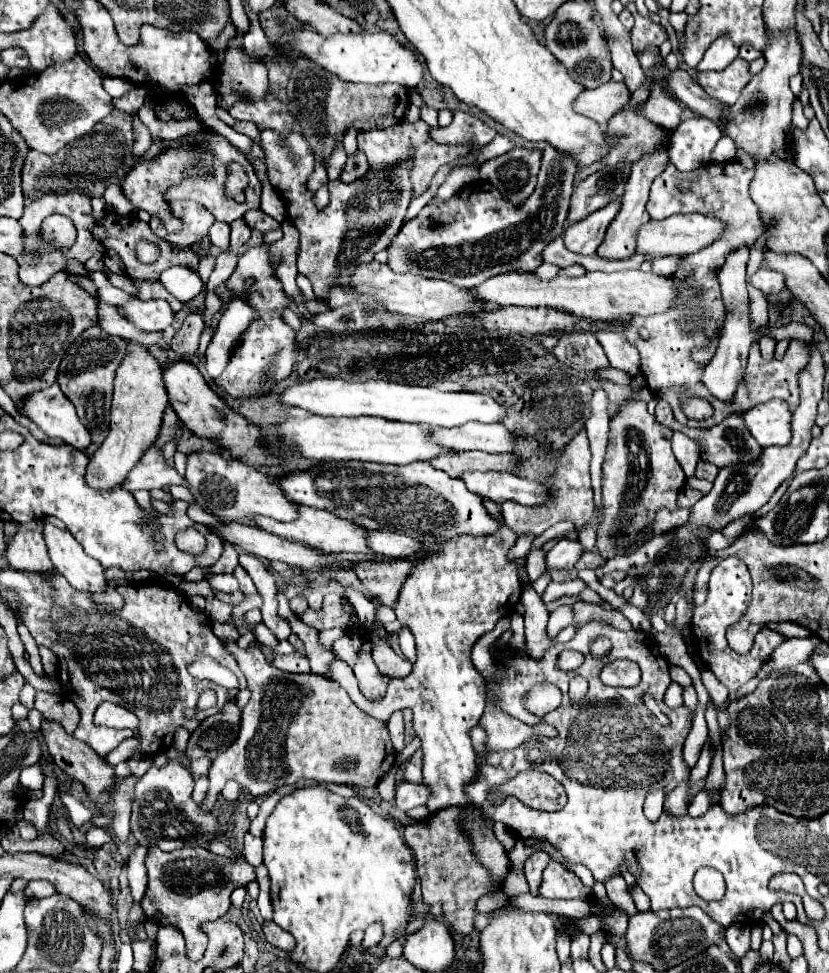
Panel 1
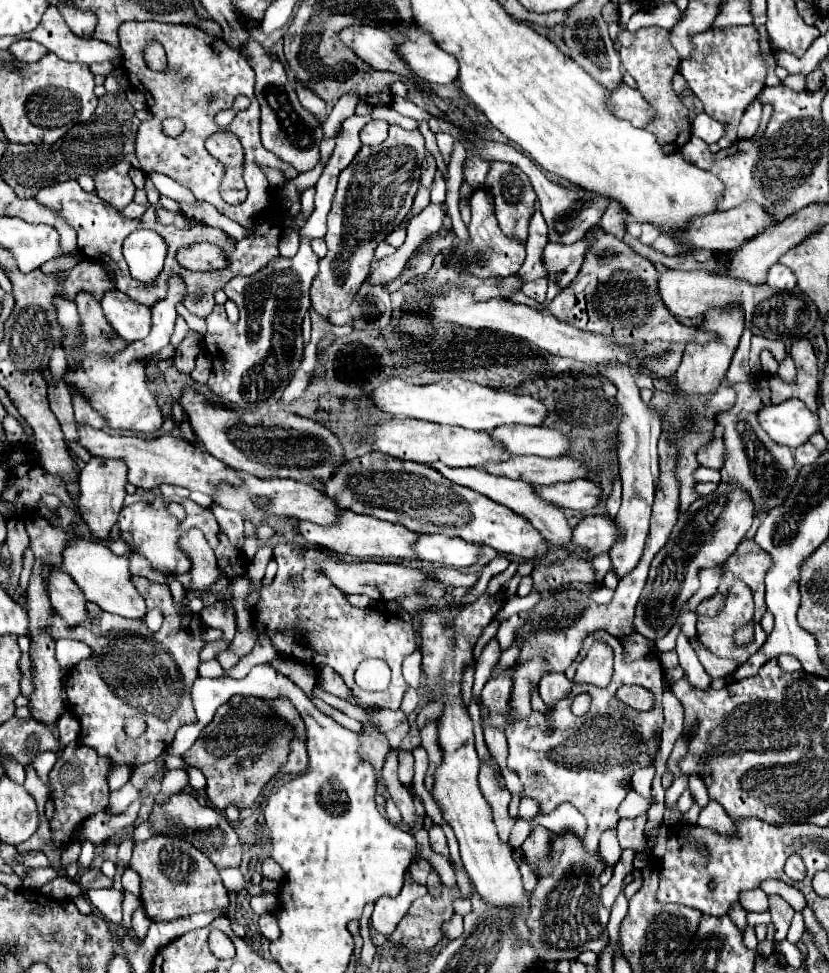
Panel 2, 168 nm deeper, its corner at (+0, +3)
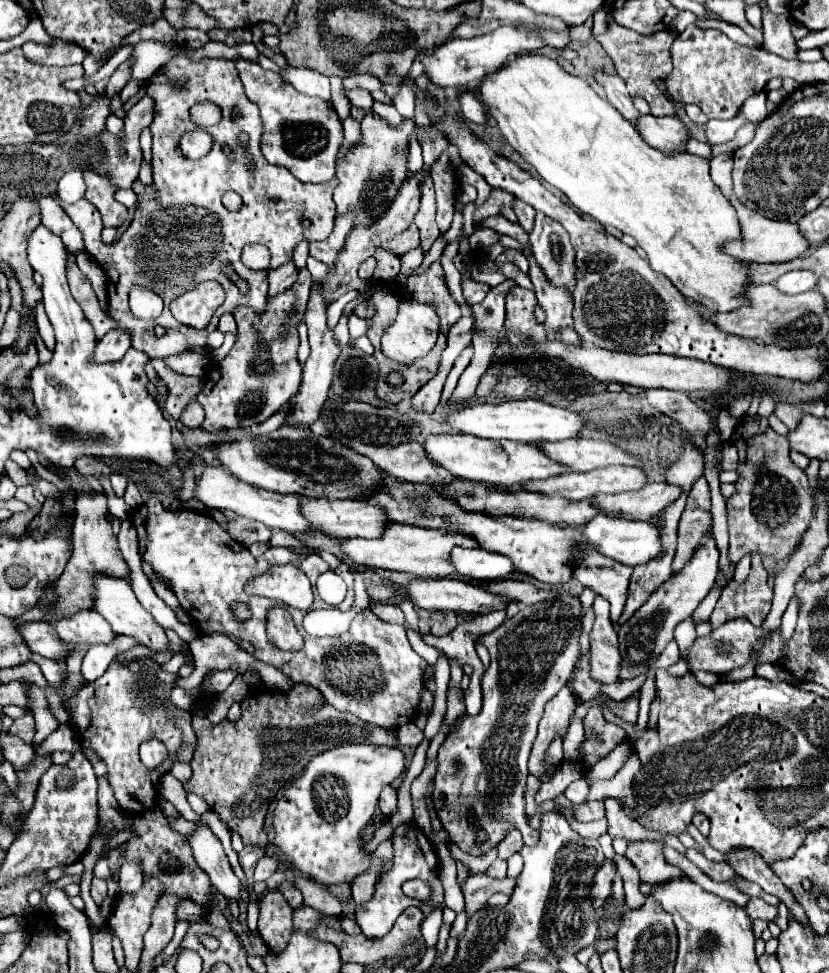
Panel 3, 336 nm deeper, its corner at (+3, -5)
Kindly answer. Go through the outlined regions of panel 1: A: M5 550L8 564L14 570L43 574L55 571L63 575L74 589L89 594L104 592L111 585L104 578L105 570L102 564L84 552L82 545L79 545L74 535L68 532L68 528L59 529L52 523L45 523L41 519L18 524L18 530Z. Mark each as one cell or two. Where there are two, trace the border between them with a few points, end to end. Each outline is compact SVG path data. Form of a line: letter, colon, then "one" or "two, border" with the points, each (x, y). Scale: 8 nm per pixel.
A: two, border (45, 523), (42, 528), (42, 535), (48, 560), (54, 570)

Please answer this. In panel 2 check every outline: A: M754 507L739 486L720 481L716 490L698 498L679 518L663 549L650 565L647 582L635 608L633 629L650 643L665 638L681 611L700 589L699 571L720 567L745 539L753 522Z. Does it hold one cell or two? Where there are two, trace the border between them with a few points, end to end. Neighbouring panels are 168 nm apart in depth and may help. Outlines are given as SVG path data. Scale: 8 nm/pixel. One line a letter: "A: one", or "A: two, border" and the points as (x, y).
A: one

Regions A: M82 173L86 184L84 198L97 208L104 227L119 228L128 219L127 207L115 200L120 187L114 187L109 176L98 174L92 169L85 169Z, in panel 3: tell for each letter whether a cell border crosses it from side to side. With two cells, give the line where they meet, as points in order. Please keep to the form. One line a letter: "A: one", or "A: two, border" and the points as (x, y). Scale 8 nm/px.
A: one

